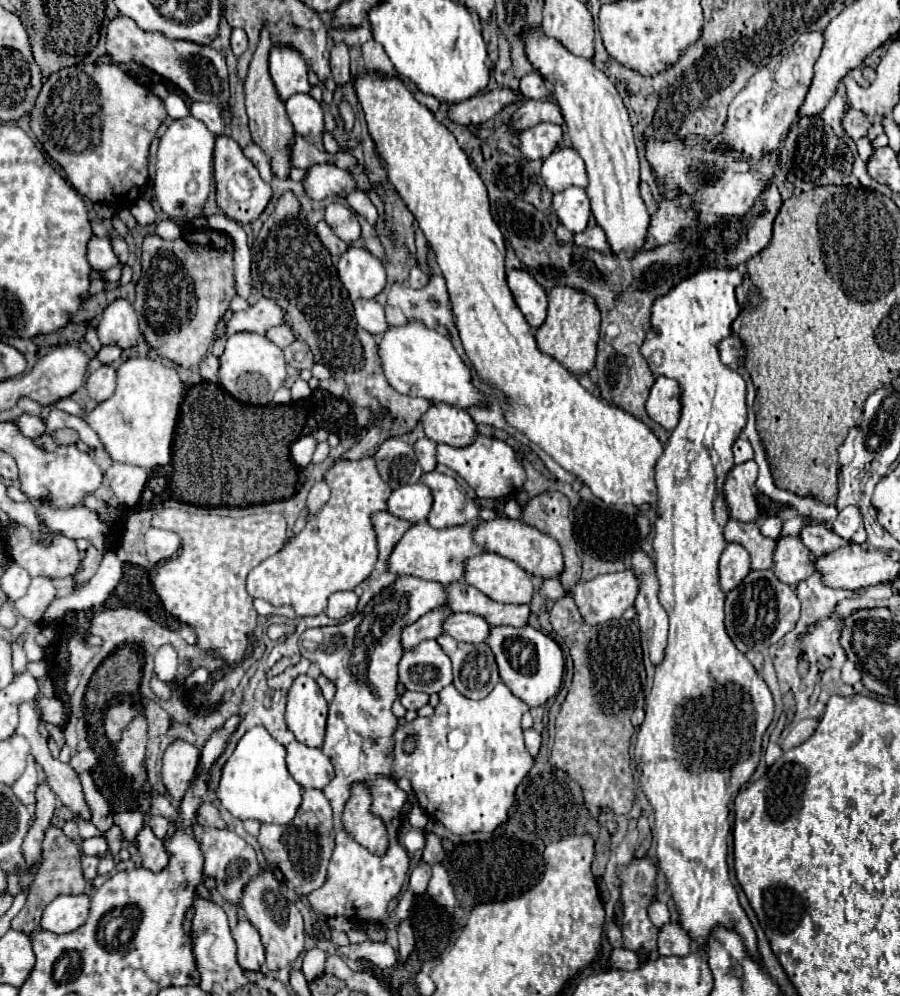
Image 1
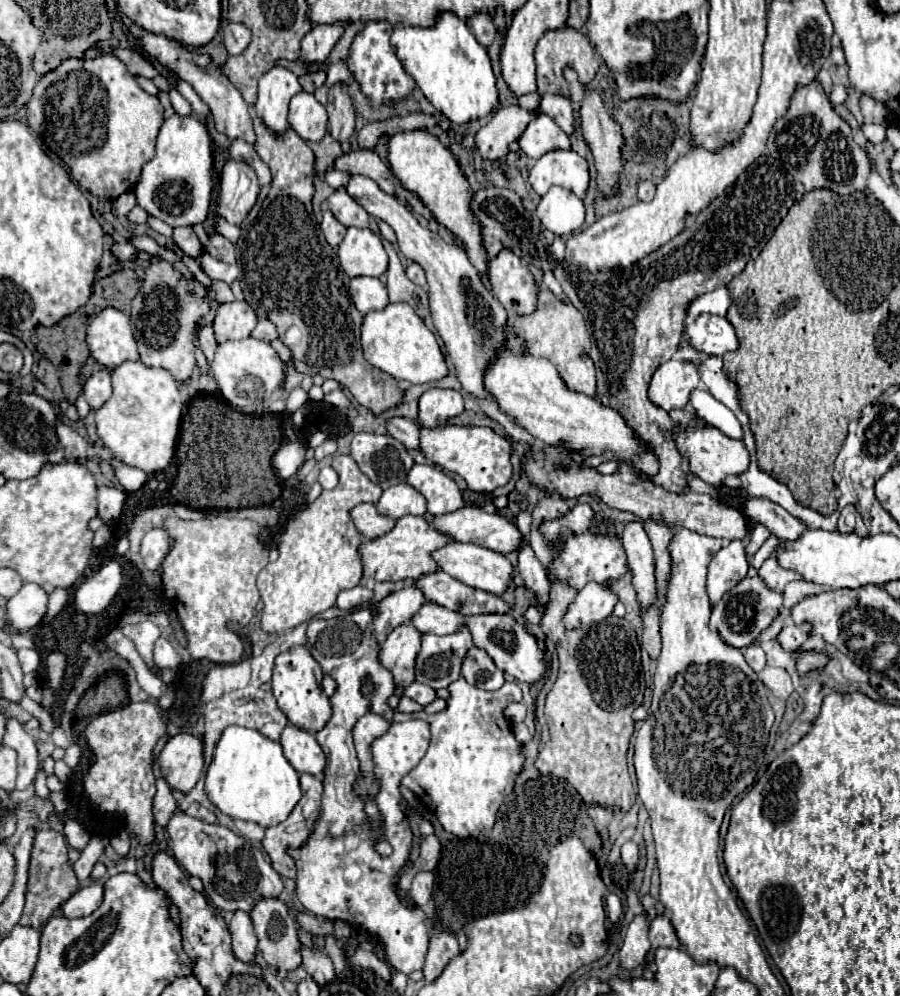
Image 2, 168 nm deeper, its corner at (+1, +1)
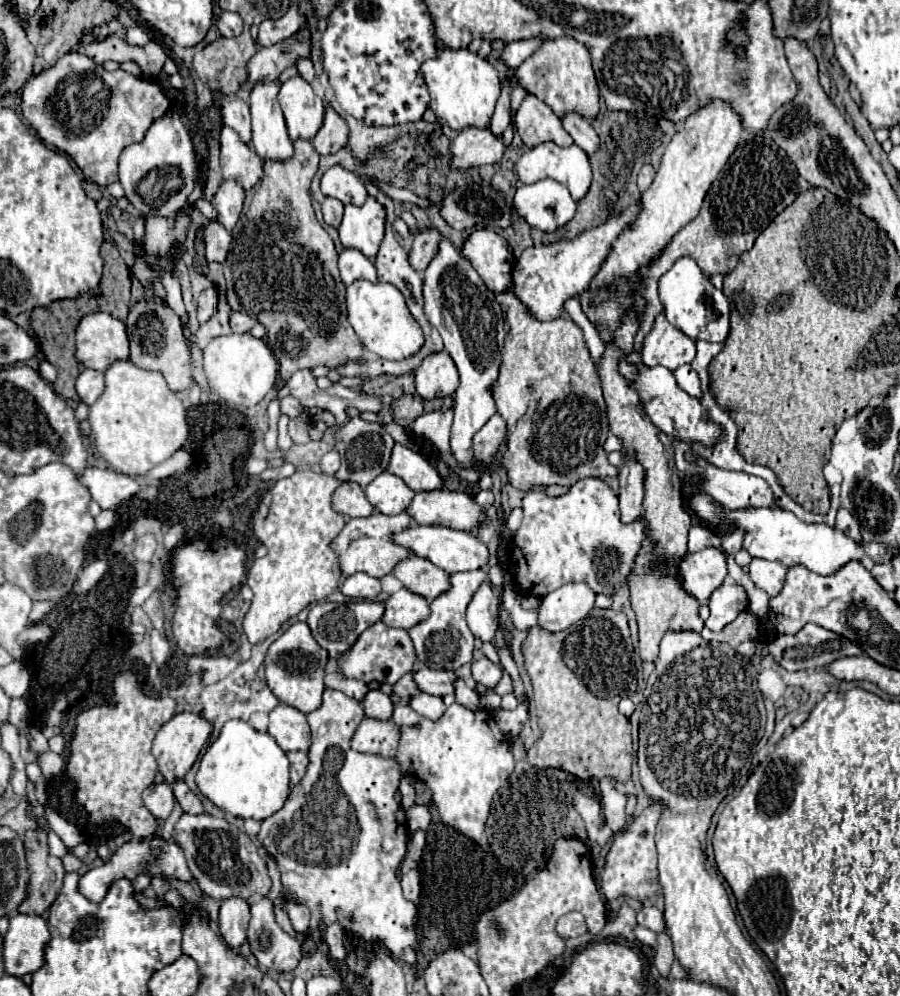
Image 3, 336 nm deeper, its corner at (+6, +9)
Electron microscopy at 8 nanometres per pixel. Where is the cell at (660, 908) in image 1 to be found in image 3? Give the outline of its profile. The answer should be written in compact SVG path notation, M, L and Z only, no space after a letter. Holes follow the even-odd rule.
M602 780L600 788L602 788L602 810L606 816L606 824L614 832L620 832L626 826L626 814L624 814L626 796L620 794L610 780Z

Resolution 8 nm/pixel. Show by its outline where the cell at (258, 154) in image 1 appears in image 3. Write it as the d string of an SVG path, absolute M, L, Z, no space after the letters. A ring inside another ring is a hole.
M228 126L220 134L220 164L224 178L240 180L246 190L262 180L262 158Z

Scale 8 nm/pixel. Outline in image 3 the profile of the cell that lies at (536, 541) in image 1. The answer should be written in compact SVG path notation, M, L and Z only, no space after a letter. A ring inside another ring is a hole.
M432 490L418 492L406 510L416 524L448 526L454 530L476 532L488 522L488 514L464 492Z

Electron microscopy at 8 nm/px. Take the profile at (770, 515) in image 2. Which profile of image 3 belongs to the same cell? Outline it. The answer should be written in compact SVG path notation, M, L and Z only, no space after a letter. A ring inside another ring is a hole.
M686 454L688 460L704 466L704 492L730 510L746 510L746 506L776 506L774 494L766 480L746 474L714 468L702 458Z

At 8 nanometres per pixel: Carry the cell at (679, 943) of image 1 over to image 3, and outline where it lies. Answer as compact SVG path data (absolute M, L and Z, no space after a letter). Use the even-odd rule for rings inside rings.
M644 906L640 912L638 912L638 924L660 934L666 930L666 924L664 924L664 916L662 912L656 908L656 906Z

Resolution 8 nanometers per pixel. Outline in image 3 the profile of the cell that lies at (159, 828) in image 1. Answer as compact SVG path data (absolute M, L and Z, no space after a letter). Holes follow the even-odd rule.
M156 782L152 786L148 786L142 794L144 798L144 806L156 816L156 818L162 818L166 820L172 812L172 806L174 806L174 792L170 788L168 782Z

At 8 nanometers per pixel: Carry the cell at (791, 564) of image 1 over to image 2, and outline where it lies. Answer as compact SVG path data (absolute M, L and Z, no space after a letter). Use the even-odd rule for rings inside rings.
M767 558L763 562L763 566L759 568L759 578L767 584L767 588L775 590L775 592L783 592L785 584L791 580L799 580L799 574L795 574L793 570L783 570L775 558Z

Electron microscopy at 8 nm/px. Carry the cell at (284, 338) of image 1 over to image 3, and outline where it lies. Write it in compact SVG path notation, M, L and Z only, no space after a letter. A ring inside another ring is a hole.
M232 312L232 316L230 316L230 326L234 332L250 332L256 324L258 324L258 320L248 316L246 312Z

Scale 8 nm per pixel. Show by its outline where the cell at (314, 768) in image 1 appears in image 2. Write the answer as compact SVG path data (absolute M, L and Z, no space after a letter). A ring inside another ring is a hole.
M287 724L281 732L279 742L283 746L285 758L291 762L291 766L297 772L309 772L309 774L321 776L325 768L325 754L311 732L297 728L293 724Z

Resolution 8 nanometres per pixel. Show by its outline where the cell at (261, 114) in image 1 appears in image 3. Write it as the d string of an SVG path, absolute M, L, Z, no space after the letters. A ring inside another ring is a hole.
M296 140L294 156L286 162L264 160L262 186L246 212L244 230L232 230L232 248L224 264L228 304L234 310L256 316L266 326L266 340L280 362L282 380L288 380L302 368L328 366L334 370L348 360L364 362L364 346L358 342L350 322L346 322L346 286L338 274L338 250L330 234L318 224L310 202L310 182L316 170L318 152L310 140Z

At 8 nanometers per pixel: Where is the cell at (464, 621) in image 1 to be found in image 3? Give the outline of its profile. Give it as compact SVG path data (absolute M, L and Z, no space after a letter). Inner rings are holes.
M402 588L386 600L386 612L384 612L382 622L386 622L388 626L408 630L408 628L416 626L418 622L426 620L428 616L430 616L428 600Z

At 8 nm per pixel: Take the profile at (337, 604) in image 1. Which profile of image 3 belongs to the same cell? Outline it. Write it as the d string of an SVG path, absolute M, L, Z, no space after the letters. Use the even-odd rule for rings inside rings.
M354 574L348 576L340 588L340 592L348 598L358 598L358 600L372 600L380 594L380 580L366 576L366 574Z

